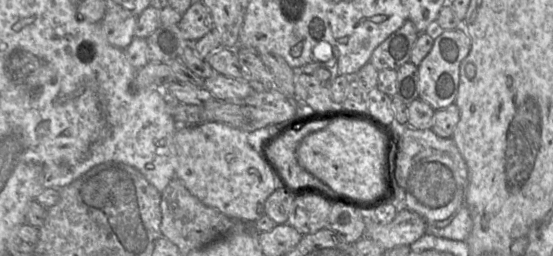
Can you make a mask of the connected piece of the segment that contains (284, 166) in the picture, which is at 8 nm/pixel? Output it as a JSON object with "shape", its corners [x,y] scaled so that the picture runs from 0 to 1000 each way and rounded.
{"shape":[[[593,473],[562,477],[542,504],[521,512],[483,566],[485,625],[523,730],[555,727],[588,758],[604,758],[595,727],[542,648],[537,625],[537,582],[546,547],[559,523],[591,496],[593,484]]]}

